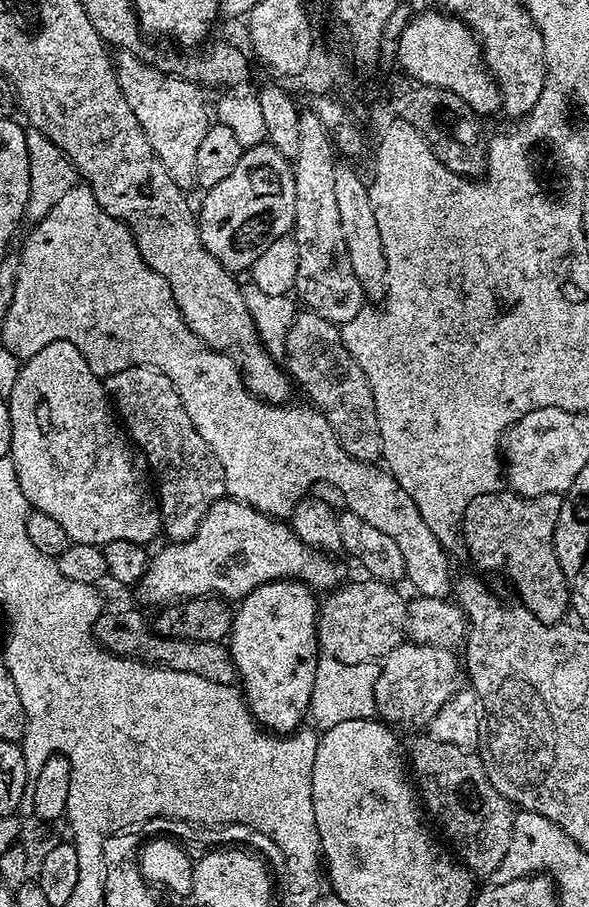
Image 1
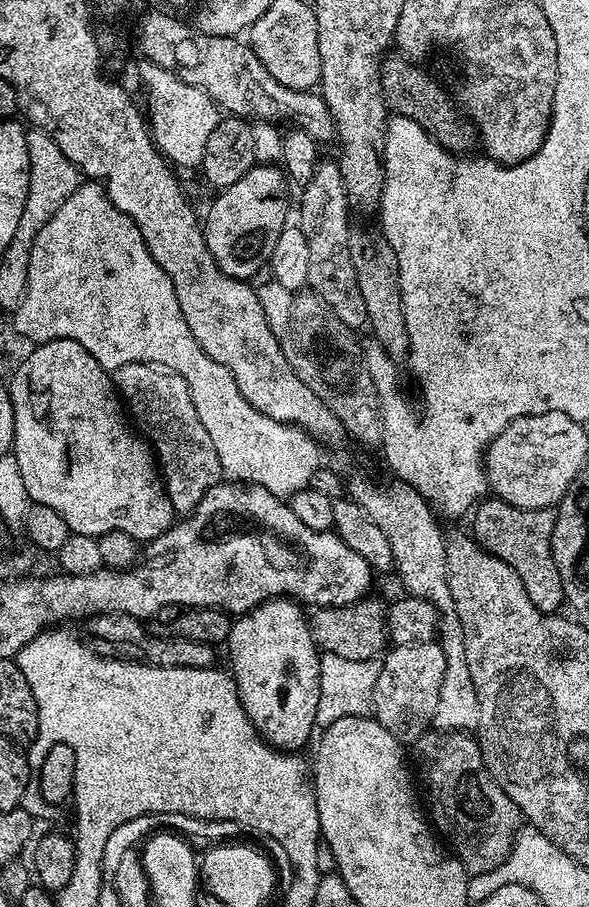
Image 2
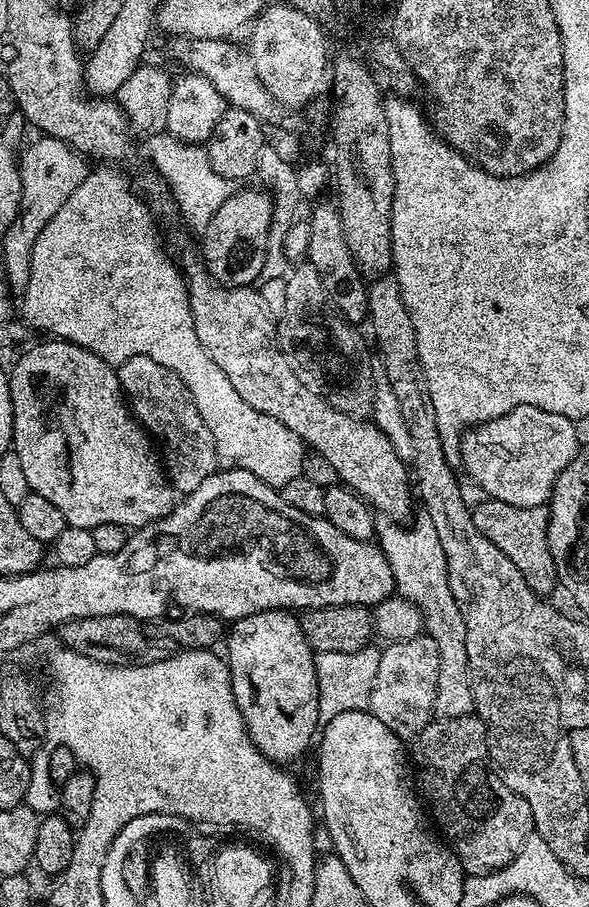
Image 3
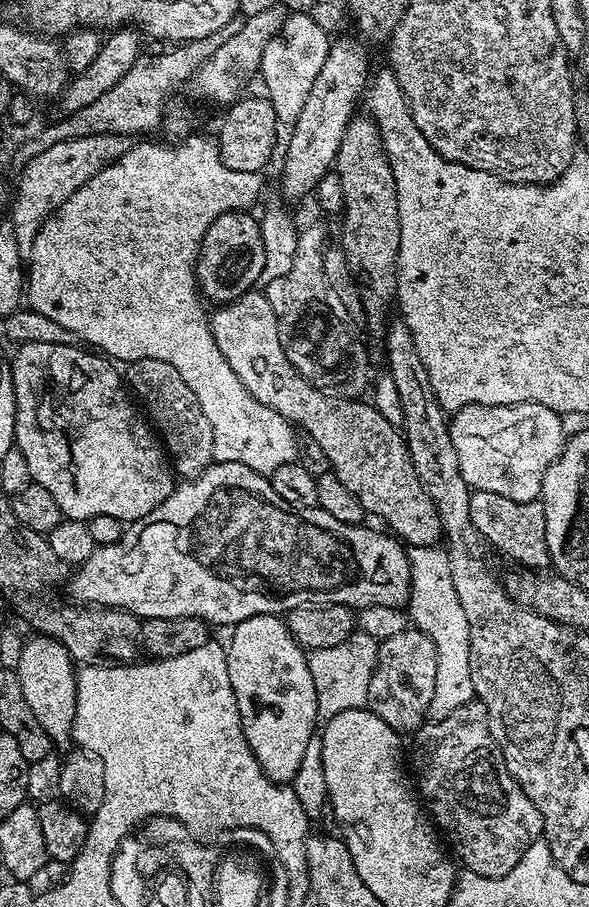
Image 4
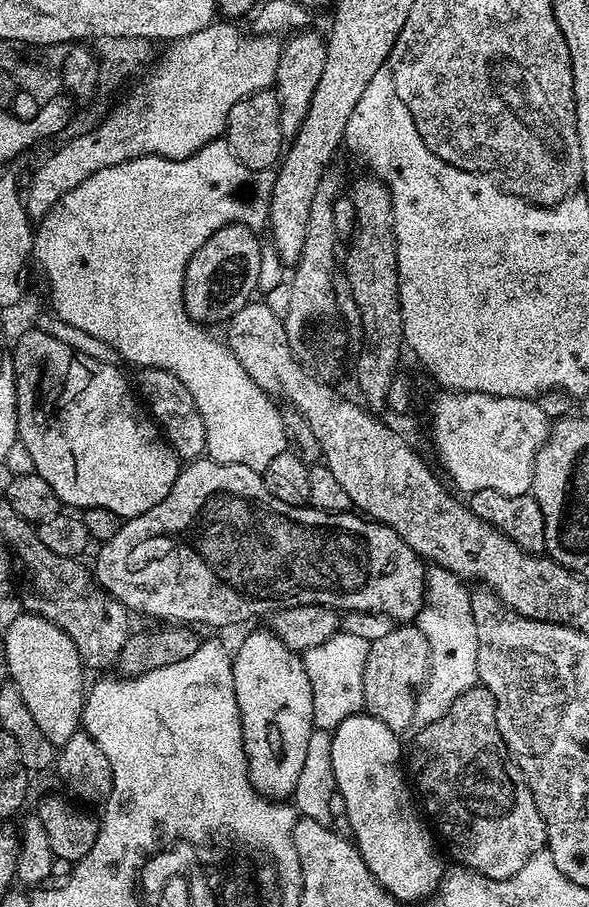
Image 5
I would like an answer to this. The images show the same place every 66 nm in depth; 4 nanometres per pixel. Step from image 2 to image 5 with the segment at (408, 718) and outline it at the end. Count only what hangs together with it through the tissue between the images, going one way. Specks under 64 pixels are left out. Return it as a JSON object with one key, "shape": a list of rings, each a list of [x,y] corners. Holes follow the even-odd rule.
{"shape":[[[412,622],[393,626],[390,634],[370,644],[362,674],[363,711],[378,718],[378,722],[386,722],[386,726],[390,726],[390,730],[397,734],[404,734],[408,727],[413,727],[416,699],[428,676],[429,658],[426,634],[422,634],[422,630],[418,630]]]}

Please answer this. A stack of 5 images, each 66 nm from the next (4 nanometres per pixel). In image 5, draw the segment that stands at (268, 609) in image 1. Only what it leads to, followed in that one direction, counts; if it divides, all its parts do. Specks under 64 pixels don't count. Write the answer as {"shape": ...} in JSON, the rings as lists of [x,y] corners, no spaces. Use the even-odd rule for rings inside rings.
{"shape":[[[271,630],[252,632],[234,648],[232,673],[240,725],[244,731],[244,753],[248,759],[250,782],[261,796],[277,802],[287,801],[298,783],[306,748],[314,733],[314,694],[311,693],[310,678],[307,677],[301,653],[290,650],[290,646],[286,646],[286,642],[278,639]]]}

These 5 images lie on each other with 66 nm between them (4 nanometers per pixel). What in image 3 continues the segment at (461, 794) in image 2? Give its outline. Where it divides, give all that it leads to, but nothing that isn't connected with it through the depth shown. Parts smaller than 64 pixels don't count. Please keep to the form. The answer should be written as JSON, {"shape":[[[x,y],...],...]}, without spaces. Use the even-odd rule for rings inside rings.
{"shape":[[[479,716],[433,719],[416,736],[410,760],[423,803],[468,876],[485,876],[506,866],[533,835],[530,806],[504,784],[488,759],[488,739]]]}

